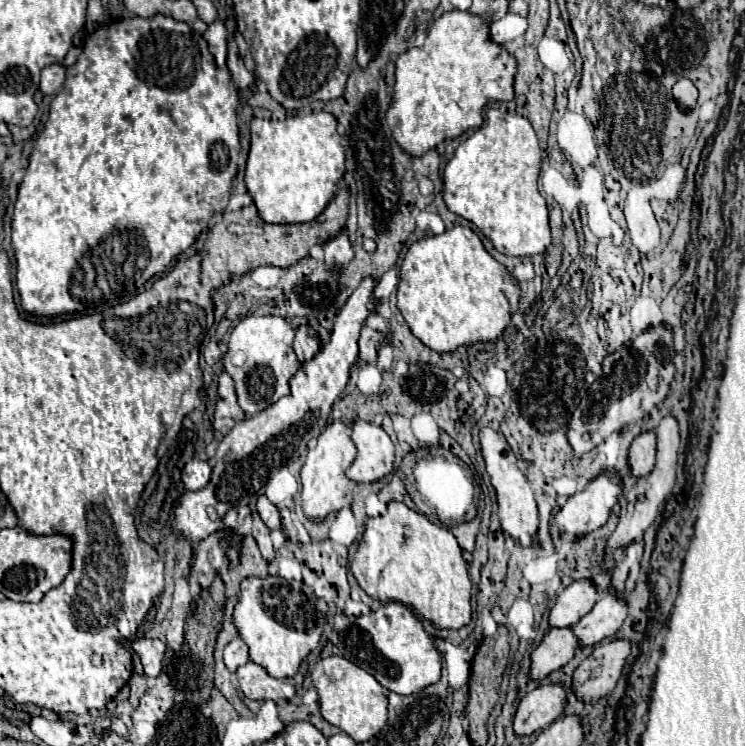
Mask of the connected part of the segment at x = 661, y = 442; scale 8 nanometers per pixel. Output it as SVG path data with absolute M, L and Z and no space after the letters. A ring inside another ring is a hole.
M666 415L660 421L660 425L656 429L656 435L658 435L656 467L646 477L640 477L638 483L636 483L636 487L634 487L634 491L632 491L632 497L626 497L626 505L620 511L620 523L618 523L614 535L608 539L608 549L604 553L602 569L616 565L614 551L618 547L626 547L626 545L630 545L632 541L636 541L636 539L640 539L644 535L644 531L648 529L648 525L654 521L660 503L666 499L666 495L672 491L672 487L676 483L676 463L678 463L678 447L680 447L680 425L678 425L676 417L674 415Z

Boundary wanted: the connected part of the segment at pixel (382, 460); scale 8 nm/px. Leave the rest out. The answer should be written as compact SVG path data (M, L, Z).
M356 419L356 423L352 425L352 441L356 443L358 455L350 469L346 471L348 479L356 483L374 483L392 473L394 469L392 439L382 427Z

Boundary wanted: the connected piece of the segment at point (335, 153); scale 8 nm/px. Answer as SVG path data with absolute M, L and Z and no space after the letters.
M316 111L316 113L308 113L308 115L294 115L294 117L286 117L284 121L278 121L278 119L252 119L252 127L250 127L250 133L252 133L252 143L250 143L250 155L248 155L248 165L246 165L246 187L260 211L260 217L266 221L266 223L308 223L312 219L316 219L328 205L328 201L338 193L340 189L340 181L344 177L344 147L340 145L342 137L340 133L336 131L336 117L326 113L326 111Z

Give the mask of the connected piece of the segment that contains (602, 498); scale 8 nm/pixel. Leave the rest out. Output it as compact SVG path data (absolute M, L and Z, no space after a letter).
M602 471L600 475L590 479L590 483L582 491L568 497L568 501L556 513L556 527L562 533L572 533L572 535L578 535L578 537L588 533L588 531L594 531L594 529L602 527L608 521L608 515L610 515L612 507L618 503L620 493L622 493L620 475L616 471Z

